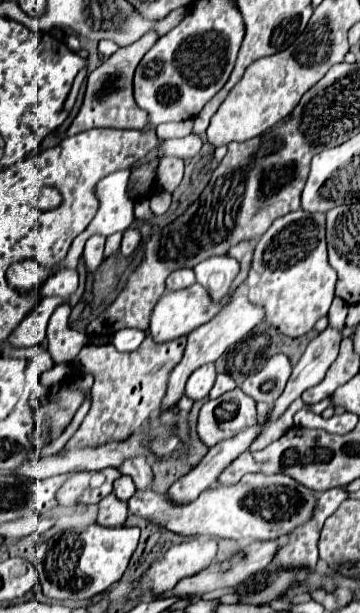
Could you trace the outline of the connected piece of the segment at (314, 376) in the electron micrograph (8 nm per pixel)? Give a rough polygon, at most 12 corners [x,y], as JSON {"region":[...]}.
{"region":[[327,327],[293,367],[267,425],[305,389],[323,381],[337,359],[339,329]]}

